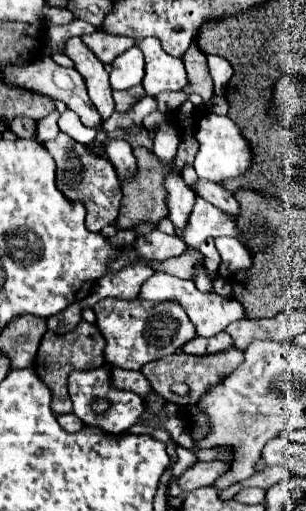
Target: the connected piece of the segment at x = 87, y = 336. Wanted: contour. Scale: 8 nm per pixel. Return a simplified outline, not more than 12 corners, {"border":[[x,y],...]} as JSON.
{"border":[[85,320],[45,332],[35,372],[51,410],[71,414],[67,378],[105,364],[105,338]]}

